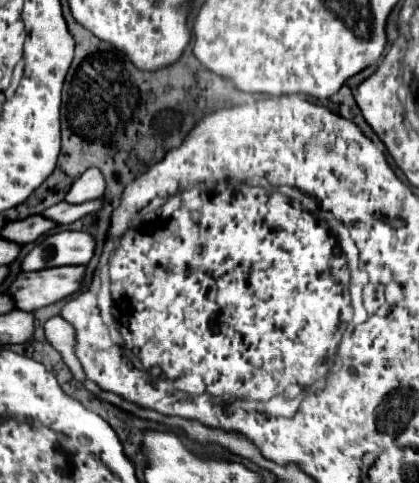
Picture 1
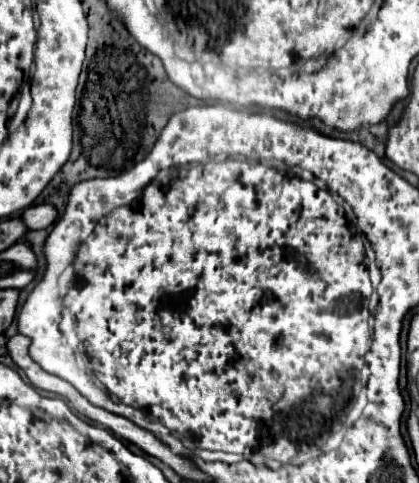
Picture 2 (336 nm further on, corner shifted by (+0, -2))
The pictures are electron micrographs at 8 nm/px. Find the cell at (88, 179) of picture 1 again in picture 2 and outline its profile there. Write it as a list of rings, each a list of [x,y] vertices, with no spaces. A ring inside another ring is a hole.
[[[37,204],[23,212],[23,220],[29,230],[41,230],[51,226],[59,216],[59,210],[53,204]]]

